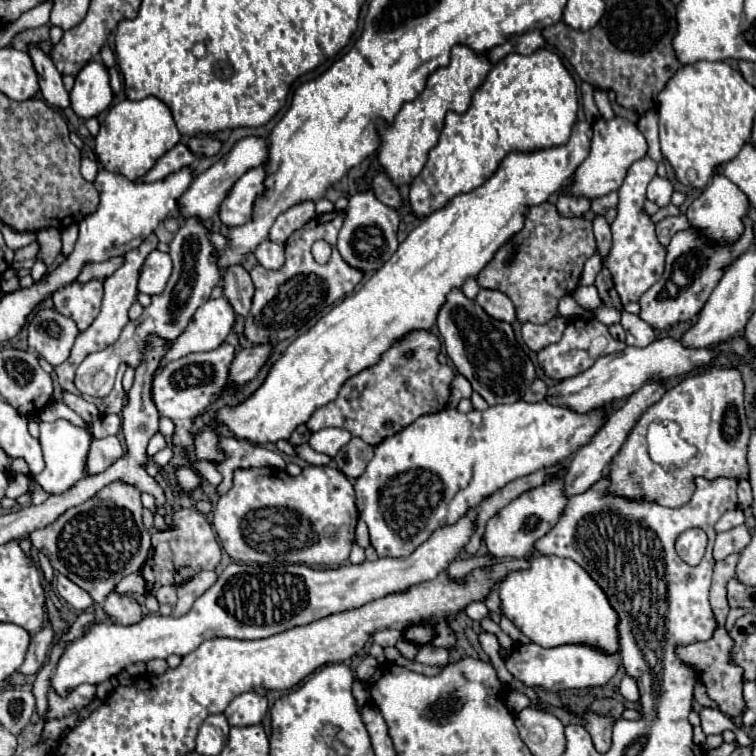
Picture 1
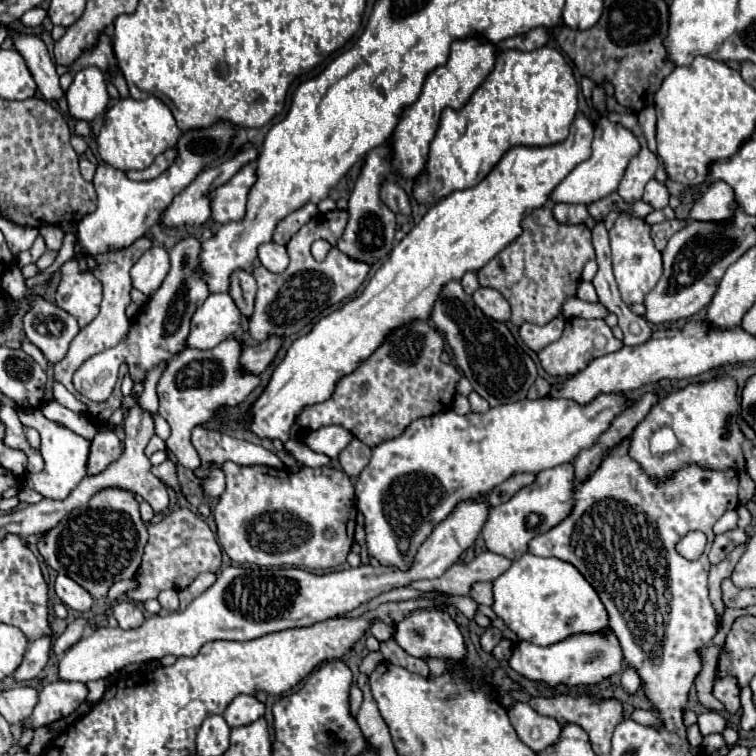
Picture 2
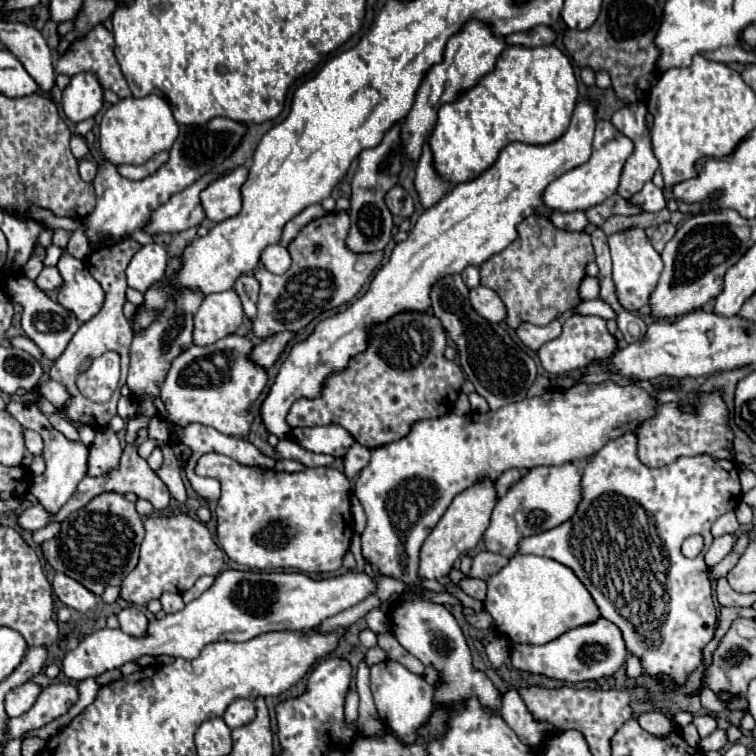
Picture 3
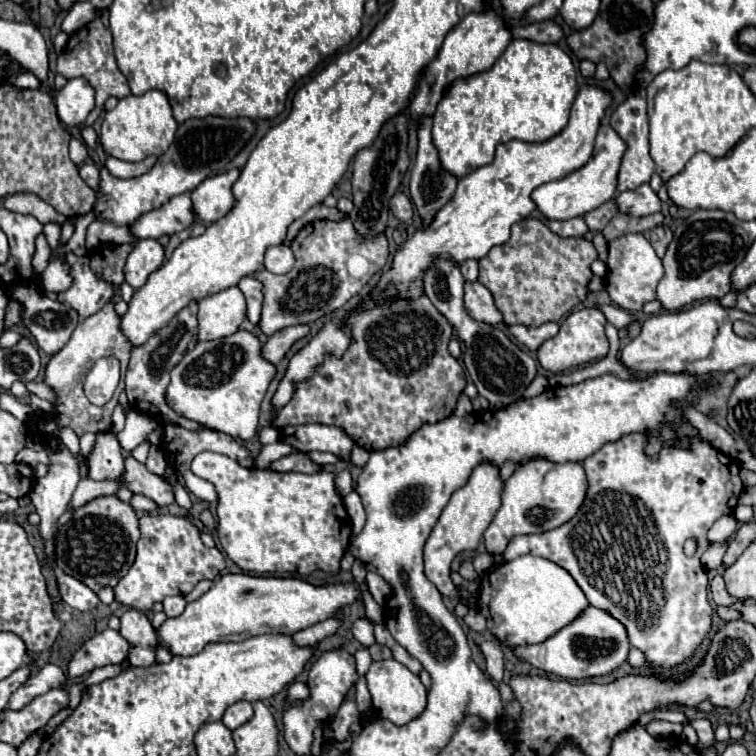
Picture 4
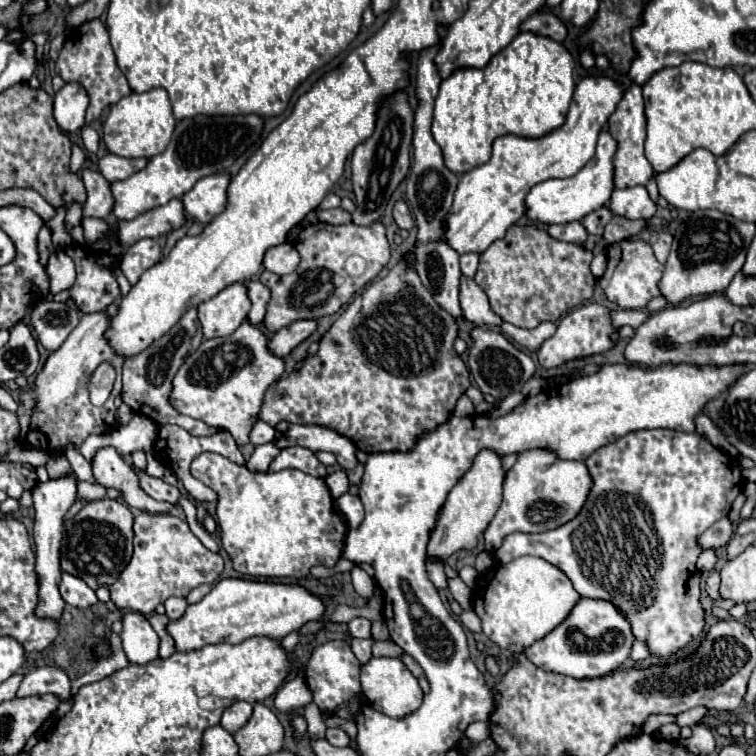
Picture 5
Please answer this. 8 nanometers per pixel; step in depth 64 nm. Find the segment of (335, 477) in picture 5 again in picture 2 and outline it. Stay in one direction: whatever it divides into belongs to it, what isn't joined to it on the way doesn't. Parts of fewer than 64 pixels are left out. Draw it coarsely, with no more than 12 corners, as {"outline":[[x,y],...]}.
{"outline":[[354,438],[340,452],[340,466],[358,476],[370,462],[372,450]]}

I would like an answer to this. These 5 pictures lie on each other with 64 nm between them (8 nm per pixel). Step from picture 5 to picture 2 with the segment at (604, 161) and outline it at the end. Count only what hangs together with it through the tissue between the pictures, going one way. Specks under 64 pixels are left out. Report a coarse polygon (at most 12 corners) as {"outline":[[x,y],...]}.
{"outline":[[600,118],[592,156],[552,192],[590,204],[616,192],[638,136]]}

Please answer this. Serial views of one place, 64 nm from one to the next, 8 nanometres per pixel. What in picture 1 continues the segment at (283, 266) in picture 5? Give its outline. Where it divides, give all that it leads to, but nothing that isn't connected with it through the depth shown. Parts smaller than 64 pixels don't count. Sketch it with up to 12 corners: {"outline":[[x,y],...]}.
{"outline":[[264,240],[254,256],[268,270],[284,264],[284,246]]}

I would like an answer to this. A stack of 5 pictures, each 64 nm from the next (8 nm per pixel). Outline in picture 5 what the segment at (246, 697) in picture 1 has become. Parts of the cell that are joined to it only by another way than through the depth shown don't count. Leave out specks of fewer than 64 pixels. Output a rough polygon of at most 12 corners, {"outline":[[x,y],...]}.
{"outline":[[234,702],[220,724],[230,734],[248,722],[252,704]]}

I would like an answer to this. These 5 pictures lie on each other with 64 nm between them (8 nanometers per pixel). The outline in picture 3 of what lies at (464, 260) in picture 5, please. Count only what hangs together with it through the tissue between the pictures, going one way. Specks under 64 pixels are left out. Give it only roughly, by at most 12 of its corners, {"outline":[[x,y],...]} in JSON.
{"outline":[[468,266],[460,276],[468,290],[480,284],[476,266]]}

